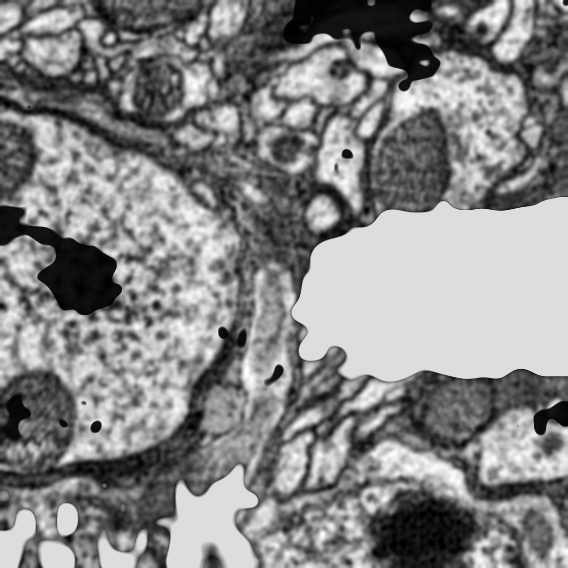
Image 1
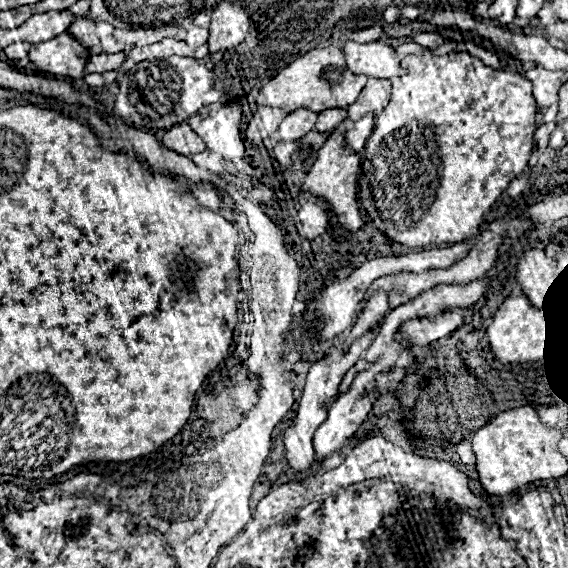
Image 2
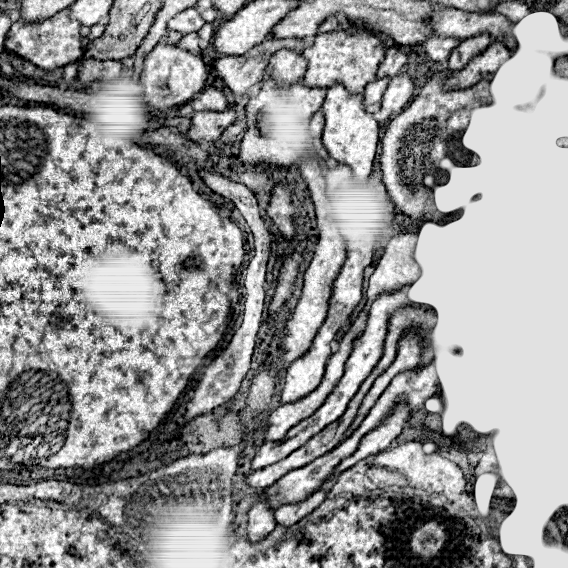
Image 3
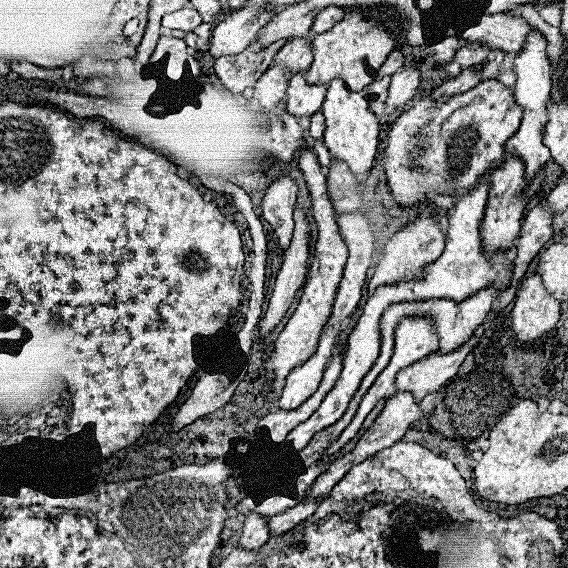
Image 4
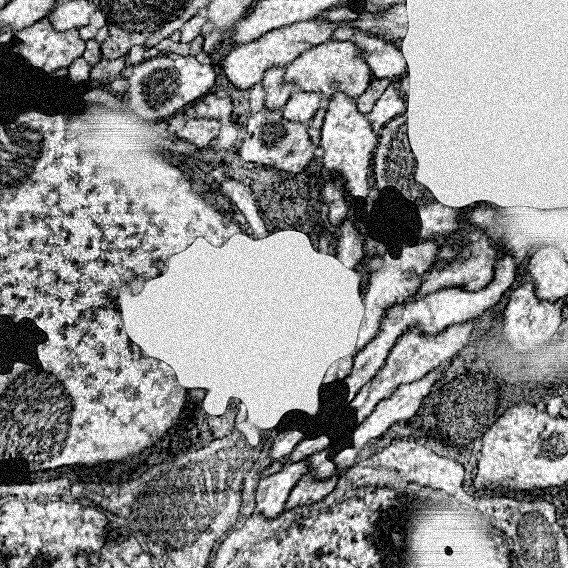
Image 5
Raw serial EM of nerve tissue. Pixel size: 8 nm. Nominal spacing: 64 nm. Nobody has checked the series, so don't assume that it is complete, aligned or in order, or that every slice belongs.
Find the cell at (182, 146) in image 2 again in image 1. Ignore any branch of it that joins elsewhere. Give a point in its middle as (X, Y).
(196, 140)

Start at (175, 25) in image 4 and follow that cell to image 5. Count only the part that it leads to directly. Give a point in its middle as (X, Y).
(191, 30)

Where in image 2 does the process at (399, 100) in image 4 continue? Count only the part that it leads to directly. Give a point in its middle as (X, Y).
(357, 138)

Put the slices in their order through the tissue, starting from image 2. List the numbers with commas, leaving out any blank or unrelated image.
2, 1, 5, 3, 4

